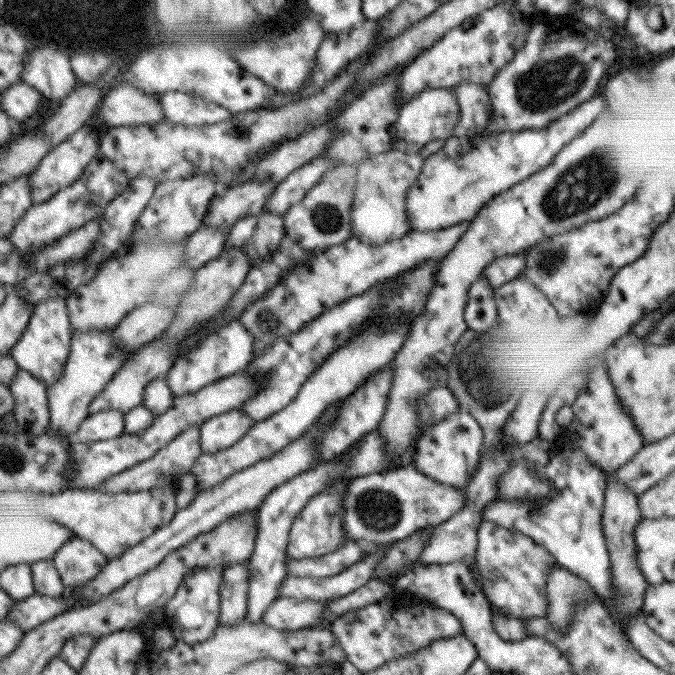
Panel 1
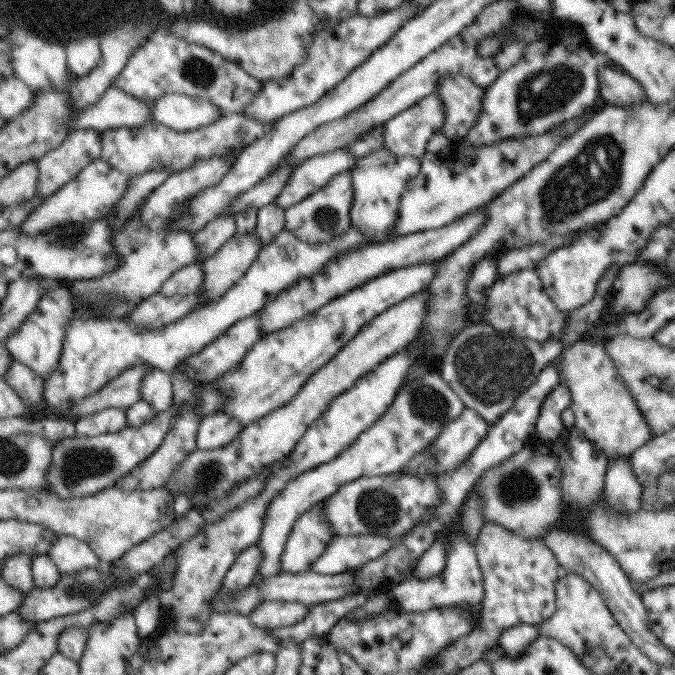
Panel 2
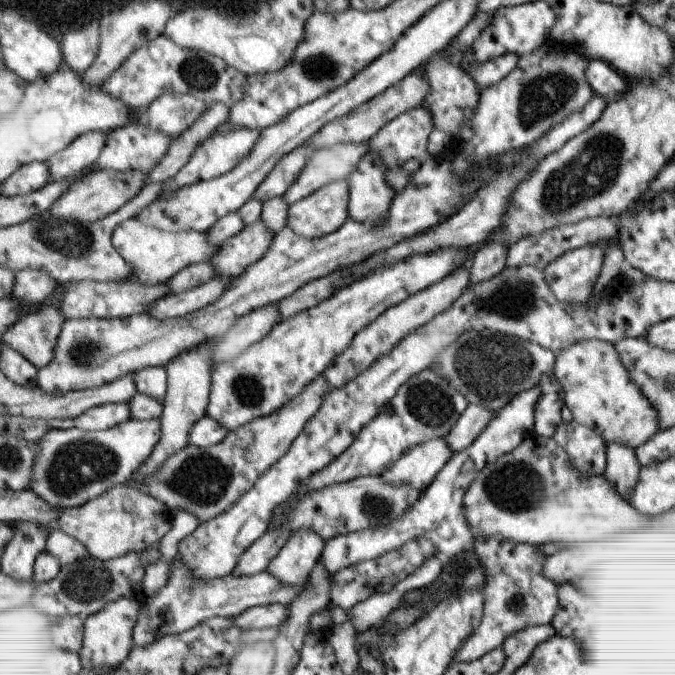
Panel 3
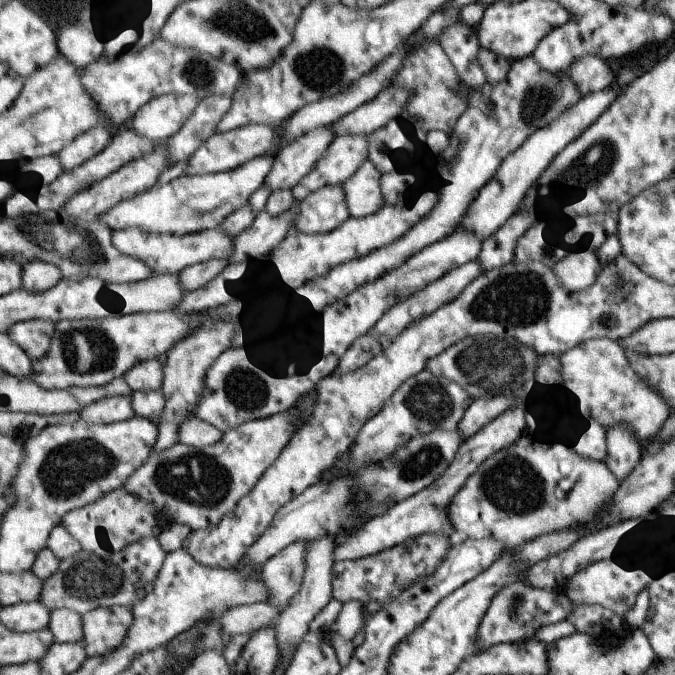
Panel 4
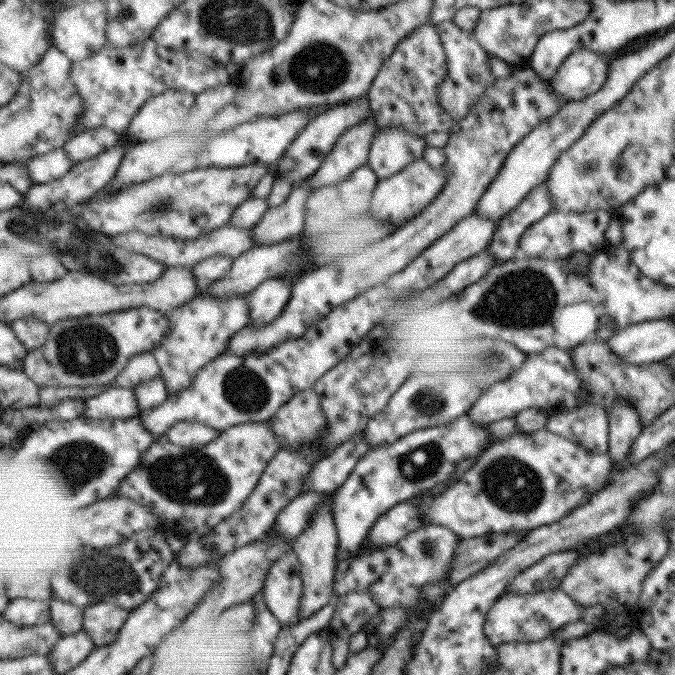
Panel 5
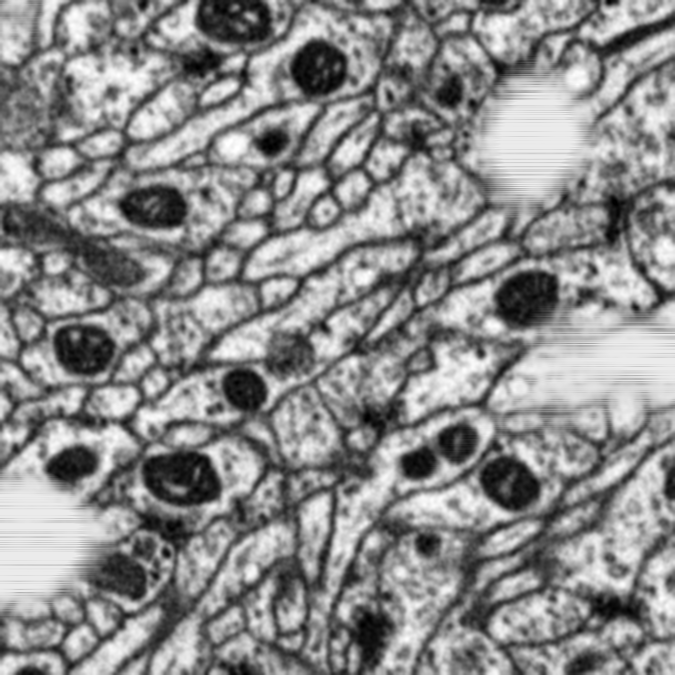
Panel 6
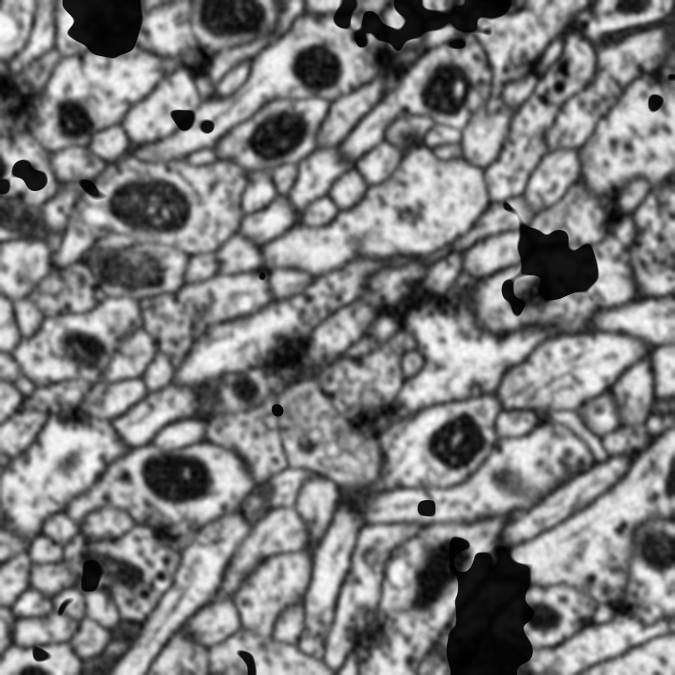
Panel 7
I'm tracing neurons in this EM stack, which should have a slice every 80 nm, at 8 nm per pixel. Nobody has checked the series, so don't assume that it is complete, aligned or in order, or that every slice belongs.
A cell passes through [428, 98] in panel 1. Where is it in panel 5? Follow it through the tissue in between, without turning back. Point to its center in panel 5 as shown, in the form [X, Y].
[392, 149]

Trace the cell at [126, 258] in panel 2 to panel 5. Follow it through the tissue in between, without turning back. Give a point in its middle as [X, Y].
[229, 241]

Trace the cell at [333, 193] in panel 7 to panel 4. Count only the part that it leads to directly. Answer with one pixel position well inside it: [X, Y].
[362, 190]

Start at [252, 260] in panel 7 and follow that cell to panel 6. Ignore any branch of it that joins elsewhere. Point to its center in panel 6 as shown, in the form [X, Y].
[224, 264]

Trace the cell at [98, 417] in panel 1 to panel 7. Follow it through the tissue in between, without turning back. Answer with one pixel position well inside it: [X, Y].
[107, 401]

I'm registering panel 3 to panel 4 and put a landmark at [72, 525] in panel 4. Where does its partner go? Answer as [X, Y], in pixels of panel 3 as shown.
[72, 525]

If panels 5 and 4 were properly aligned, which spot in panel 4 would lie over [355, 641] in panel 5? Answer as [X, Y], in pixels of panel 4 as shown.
[355, 641]

